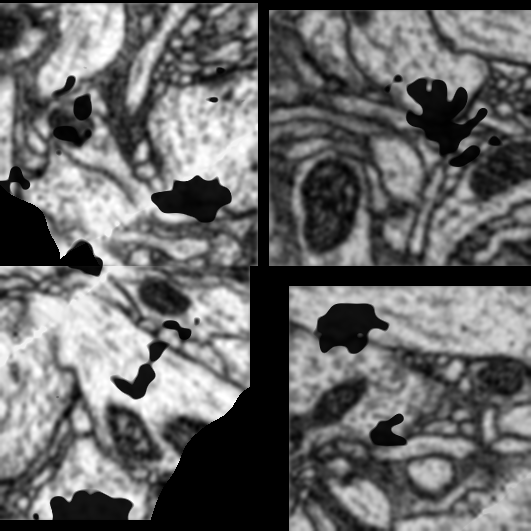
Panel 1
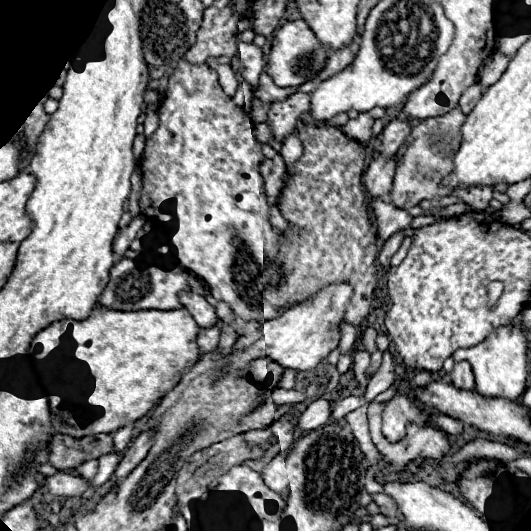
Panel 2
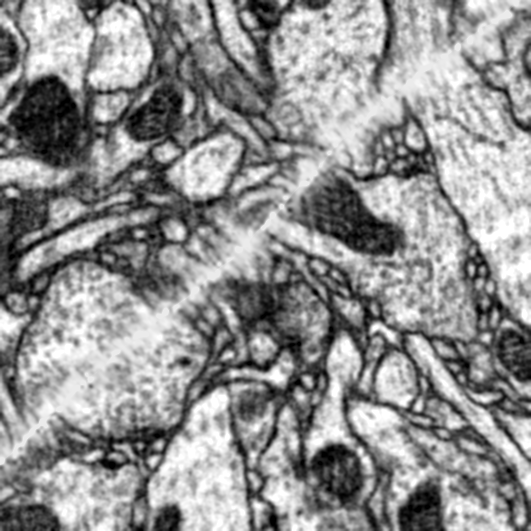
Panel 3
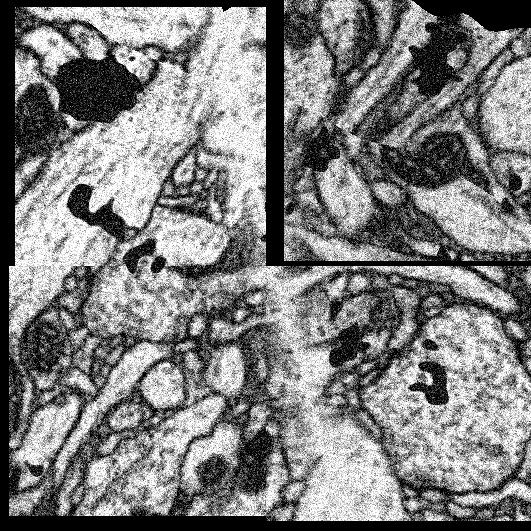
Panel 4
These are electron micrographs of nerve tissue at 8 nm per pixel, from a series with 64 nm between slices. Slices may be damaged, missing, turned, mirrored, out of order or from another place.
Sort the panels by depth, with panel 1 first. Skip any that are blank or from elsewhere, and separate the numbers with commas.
1, 4, 3, 2

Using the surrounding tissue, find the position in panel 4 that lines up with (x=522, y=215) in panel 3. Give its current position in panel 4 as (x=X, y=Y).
(x=55, y=233)

